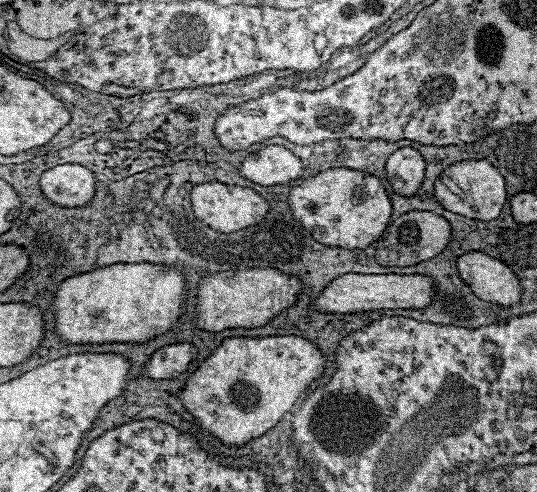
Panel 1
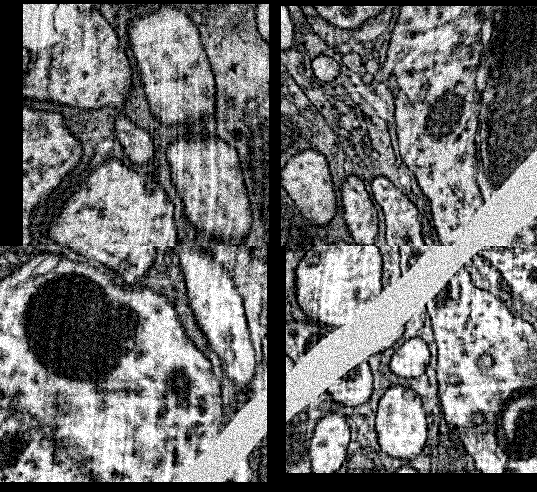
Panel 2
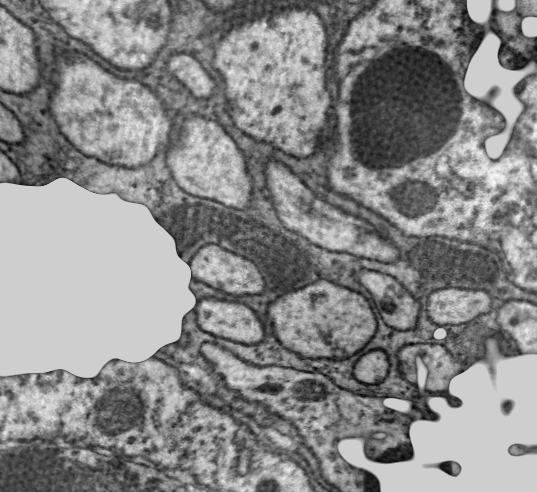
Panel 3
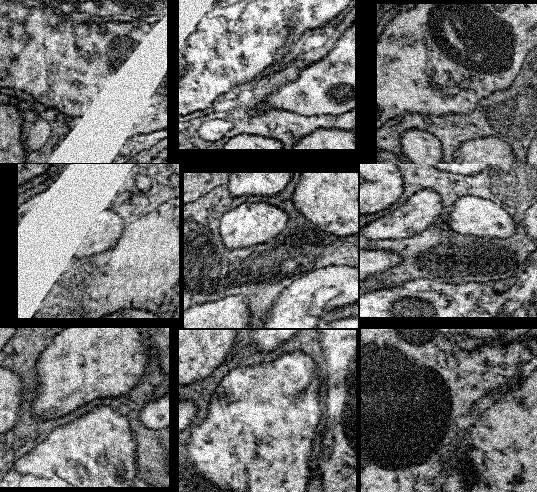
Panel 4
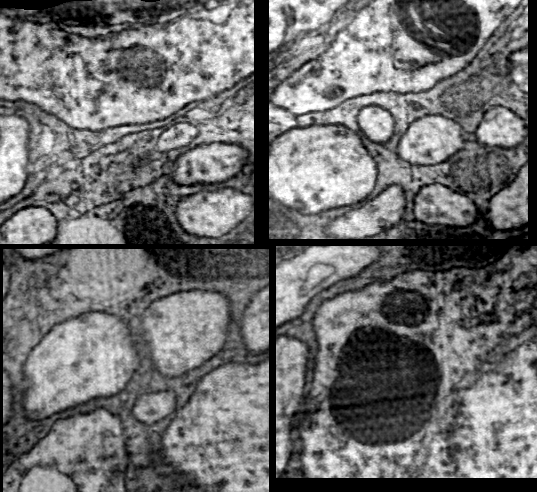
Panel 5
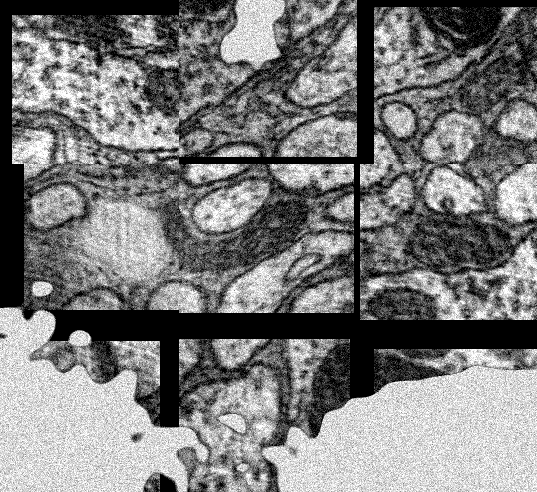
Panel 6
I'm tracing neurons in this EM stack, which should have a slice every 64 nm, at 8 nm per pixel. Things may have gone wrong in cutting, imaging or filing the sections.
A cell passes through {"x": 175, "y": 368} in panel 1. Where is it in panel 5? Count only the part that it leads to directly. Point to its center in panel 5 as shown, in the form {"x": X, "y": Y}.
{"x": 150, "y": 410}

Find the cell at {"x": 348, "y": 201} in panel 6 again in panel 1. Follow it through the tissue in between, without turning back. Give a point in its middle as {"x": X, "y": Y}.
{"x": 415, "y": 237}

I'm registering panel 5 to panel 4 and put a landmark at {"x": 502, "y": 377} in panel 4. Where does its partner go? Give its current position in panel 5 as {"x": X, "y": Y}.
{"x": 495, "y": 355}

